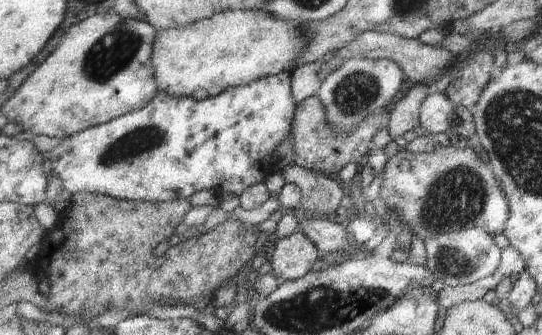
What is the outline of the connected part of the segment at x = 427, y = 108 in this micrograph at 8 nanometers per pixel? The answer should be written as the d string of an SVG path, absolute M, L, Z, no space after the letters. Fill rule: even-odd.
M432 92L421 108L420 132L448 134L459 122L456 107L446 93Z

